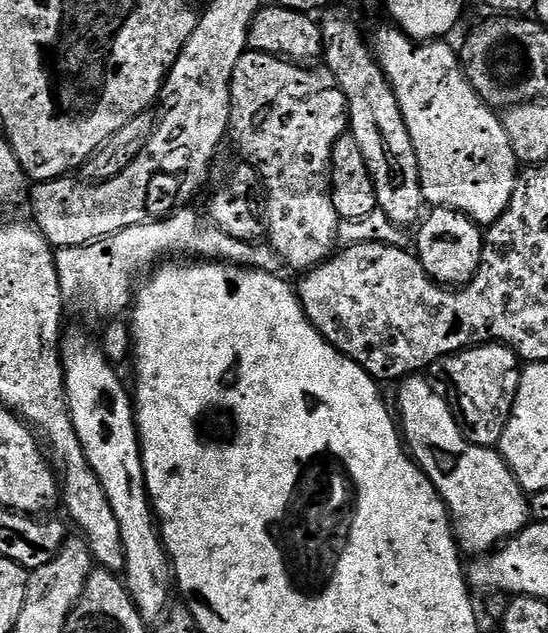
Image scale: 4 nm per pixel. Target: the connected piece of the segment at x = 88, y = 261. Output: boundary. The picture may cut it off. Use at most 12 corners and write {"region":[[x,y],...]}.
{"region":[[195,207],[55,249],[57,279],[104,319],[174,253],[280,272],[270,244],[233,239]]}

